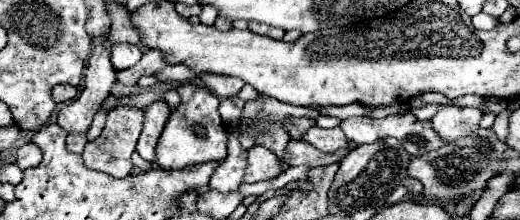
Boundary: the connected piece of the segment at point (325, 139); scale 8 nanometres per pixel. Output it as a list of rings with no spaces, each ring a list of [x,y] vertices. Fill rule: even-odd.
[[[310,127],[304,131],[302,135],[302,141],[314,145],[316,149],[328,153],[328,151],[338,151],[342,147],[348,147],[350,143],[346,141],[346,137],[342,135],[340,127],[334,127],[334,129],[320,129],[320,127]]]

